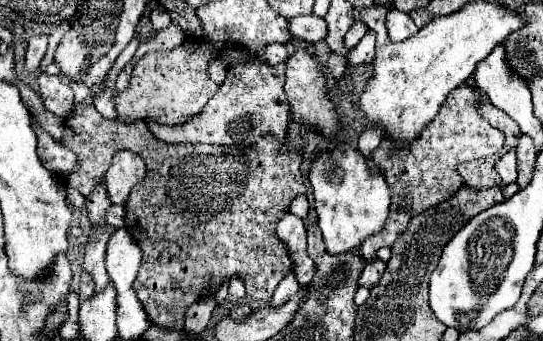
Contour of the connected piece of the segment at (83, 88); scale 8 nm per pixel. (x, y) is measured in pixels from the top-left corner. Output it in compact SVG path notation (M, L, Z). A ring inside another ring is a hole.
M63 78L62 80L65 81L65 82L70 83L71 87L73 88L73 92L74 92L74 100L75 100L75 102L77 104L81 103L82 101L84 101L84 99L87 100L89 97L91 98L92 90L88 86L86 86L85 84L83 84L83 83L76 83L76 82L70 82L66 78Z

